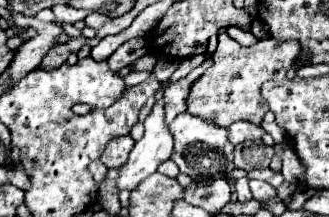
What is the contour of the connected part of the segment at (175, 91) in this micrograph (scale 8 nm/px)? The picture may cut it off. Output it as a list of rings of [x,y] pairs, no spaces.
[[[206,58],[198,68],[194,68],[186,78],[180,78],[178,82],[172,82],[164,88],[164,122],[170,124],[178,114],[182,114],[186,110],[186,98],[188,98],[188,86],[200,78],[200,74],[204,74],[204,70],[212,64],[210,58]]]

